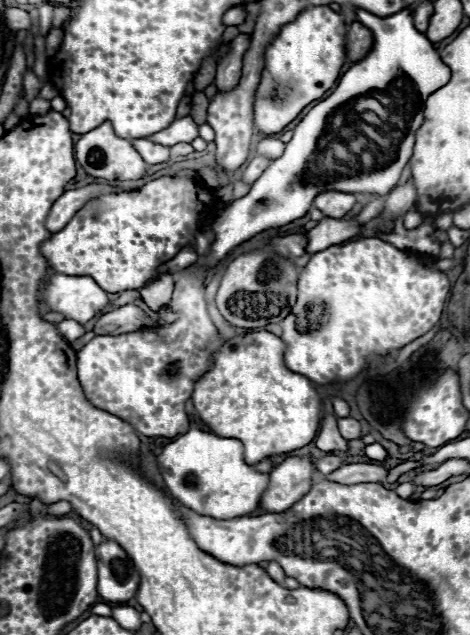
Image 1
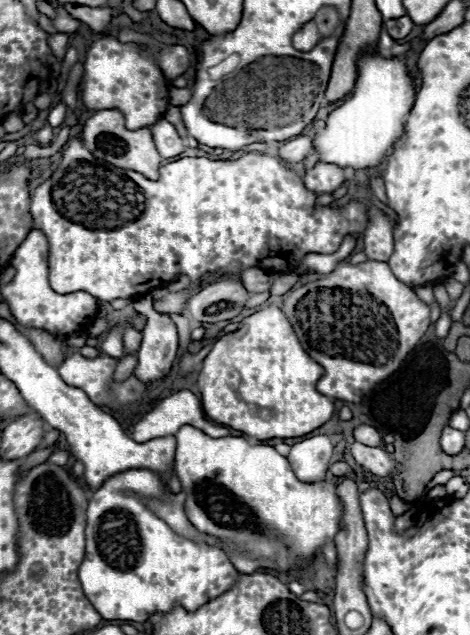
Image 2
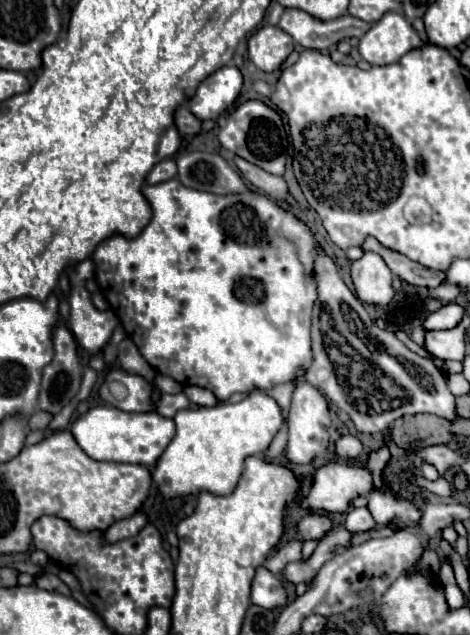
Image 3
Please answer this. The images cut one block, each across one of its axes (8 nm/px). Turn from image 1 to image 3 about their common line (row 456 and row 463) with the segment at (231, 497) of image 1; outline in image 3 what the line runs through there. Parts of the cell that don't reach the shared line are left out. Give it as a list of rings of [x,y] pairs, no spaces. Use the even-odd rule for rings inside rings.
[[[252,390],[236,404],[220,402],[216,406],[180,410],[174,416],[174,422],[176,436],[166,446],[152,474],[164,500],[200,492],[210,492],[216,496],[232,494],[242,474],[244,460],[248,456],[262,454],[270,446],[276,432],[284,426],[284,416],[282,408],[272,396],[262,390]]]

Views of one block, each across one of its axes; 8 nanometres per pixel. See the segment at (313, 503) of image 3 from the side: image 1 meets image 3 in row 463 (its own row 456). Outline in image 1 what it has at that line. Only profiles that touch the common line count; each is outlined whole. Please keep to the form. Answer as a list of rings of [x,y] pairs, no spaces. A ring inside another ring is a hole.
[[[330,454],[330,456],[324,456],[320,460],[316,460],[316,468],[318,472],[324,476],[324,474],[330,474],[332,470],[340,468],[344,462],[344,456],[336,456],[336,454]]]

